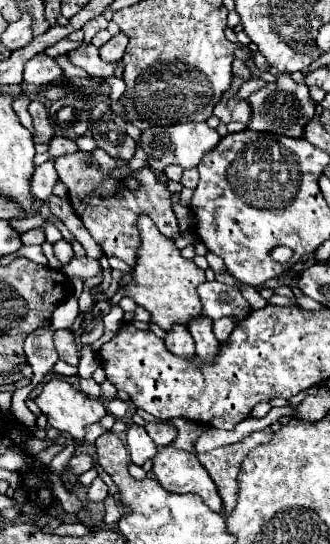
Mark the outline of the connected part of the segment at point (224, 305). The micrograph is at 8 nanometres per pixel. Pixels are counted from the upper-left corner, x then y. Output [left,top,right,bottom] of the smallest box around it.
[197,280,251,324]

